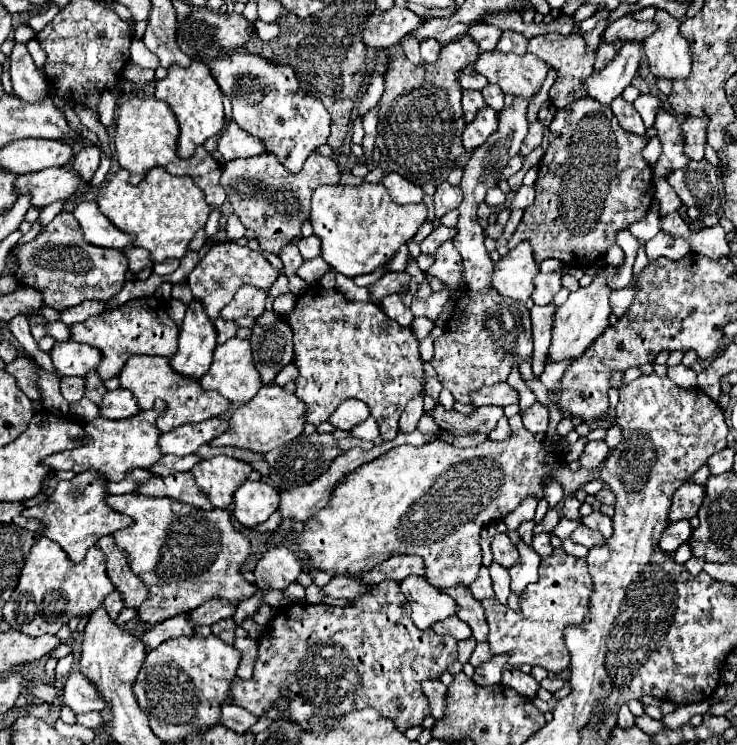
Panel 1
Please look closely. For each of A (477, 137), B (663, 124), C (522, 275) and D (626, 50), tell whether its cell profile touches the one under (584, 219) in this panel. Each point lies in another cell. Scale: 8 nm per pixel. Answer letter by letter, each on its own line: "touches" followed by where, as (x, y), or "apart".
A: apart
B: touches (652, 172)
C: touches (531, 248)
D: touches (597, 101)

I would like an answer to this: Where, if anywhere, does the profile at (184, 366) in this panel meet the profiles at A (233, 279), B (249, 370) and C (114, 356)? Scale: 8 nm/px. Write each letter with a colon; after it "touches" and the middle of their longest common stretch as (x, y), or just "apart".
A: touches (203, 308)
B: touches (210, 363)
C: touches (177, 342)

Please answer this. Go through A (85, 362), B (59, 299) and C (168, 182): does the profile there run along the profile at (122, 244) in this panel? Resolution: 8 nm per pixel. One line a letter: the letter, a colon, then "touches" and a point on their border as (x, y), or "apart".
A: apart
B: touches (90, 242)
C: touches (116, 226)

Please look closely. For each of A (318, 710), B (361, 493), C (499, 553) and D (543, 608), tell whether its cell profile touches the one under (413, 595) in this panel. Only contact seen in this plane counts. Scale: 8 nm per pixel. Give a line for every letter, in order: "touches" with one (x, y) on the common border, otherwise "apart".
A: touches (411, 609)
B: touches (431, 584)
C: apart
D: apart

